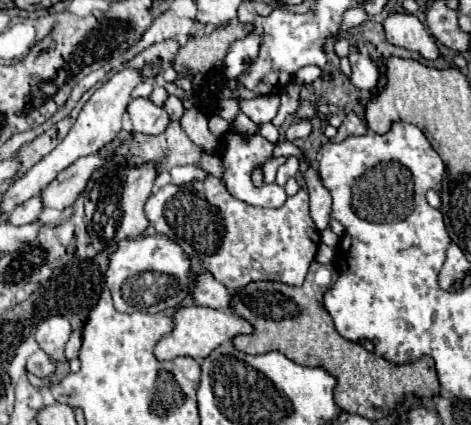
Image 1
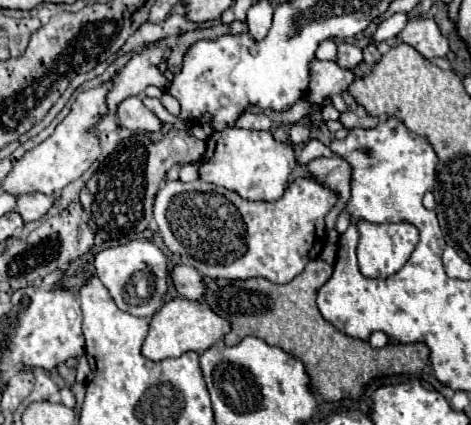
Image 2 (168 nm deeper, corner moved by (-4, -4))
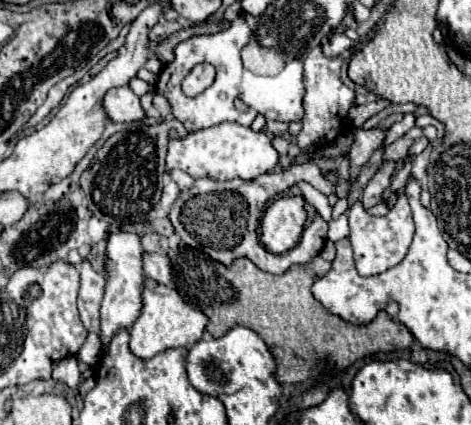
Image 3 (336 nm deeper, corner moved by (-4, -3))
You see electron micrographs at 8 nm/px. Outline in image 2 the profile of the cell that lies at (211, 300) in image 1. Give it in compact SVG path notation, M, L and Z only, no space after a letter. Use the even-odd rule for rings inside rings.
M176 264L170 270L170 278L180 296L184 296L188 300L202 300L202 294L204 294L202 276L192 266Z

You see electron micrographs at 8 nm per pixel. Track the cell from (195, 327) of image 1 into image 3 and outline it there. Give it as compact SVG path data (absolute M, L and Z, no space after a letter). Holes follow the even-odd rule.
M166 285L146 287L142 299L144 299L142 313L130 331L130 349L136 357L150 359L156 353L162 353L166 349L192 347L202 339L208 327L208 317L200 309L184 303L184 299L176 289L170 289Z

